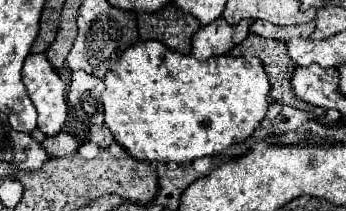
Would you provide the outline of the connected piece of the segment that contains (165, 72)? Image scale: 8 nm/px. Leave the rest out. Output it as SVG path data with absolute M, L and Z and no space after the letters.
M141 42L119 58L115 68L107 72L101 96L105 108L105 126L133 158L143 162L193 162L195 158L215 156L231 144L253 136L259 122L267 116L269 80L261 60L255 56L213 56L199 62L193 56L173 52L161 42Z

